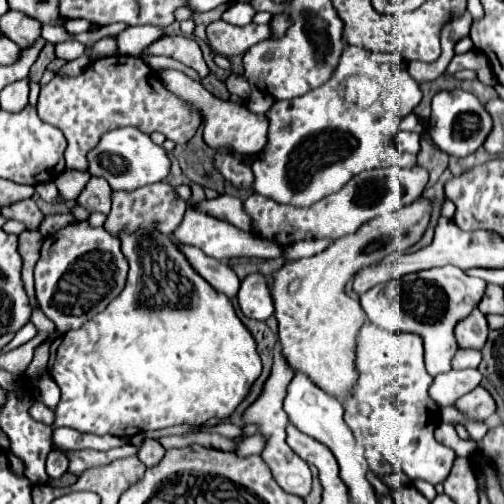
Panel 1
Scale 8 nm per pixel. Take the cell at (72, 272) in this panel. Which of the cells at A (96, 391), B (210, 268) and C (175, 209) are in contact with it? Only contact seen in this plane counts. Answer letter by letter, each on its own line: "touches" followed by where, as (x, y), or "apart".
A: touches (112, 299)
B: apart
C: touches (108, 231)

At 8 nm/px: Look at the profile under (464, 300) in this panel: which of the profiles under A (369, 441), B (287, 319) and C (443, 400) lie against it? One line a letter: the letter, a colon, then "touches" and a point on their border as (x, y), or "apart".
A: touches (410, 332)
B: touches (361, 308)
C: touches (443, 372)

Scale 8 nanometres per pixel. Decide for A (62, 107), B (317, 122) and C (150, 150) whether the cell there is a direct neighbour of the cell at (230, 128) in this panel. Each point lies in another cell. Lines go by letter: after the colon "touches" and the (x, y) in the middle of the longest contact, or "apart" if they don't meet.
A: touches (180, 97)
B: touches (266, 135)
C: apart

